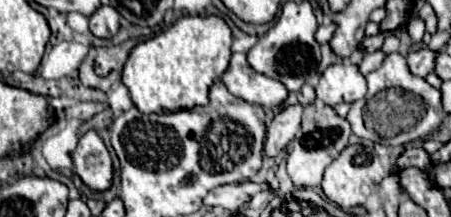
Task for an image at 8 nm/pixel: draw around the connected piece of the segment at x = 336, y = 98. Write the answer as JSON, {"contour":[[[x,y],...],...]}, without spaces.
{"contour":[[[343,61],[325,69],[325,73],[319,77],[315,91],[325,105],[353,103],[365,97],[367,81],[361,75],[359,65]]]}

